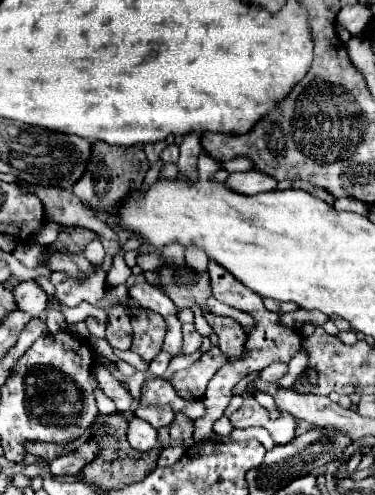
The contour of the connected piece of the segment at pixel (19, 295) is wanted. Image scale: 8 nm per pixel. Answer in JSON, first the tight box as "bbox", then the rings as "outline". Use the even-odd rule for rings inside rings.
{"bbox":[12,281,46,317],"outline":[[[24,281],[12,287],[16,307],[22,313],[28,313],[30,317],[40,317],[46,309],[46,293],[36,285],[36,281]]]}

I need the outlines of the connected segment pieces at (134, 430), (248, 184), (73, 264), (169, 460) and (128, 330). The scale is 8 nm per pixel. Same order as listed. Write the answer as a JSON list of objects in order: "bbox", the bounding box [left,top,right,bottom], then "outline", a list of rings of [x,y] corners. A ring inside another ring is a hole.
[{"bbox":[128,417,158,451],"outline":[[[132,417],[128,425],[128,441],[136,451],[150,451],[158,443],[158,431],[148,421]]]},{"bbox":[226,169,278,195],"outline":[[[256,169],[246,171],[246,173],[230,173],[230,177],[226,179],[226,185],[232,191],[238,191],[242,195],[256,195],[262,191],[272,191],[276,189],[278,181],[266,173],[260,173]]]},{"bbox":[46,253,92,279],"outline":[[[60,253],[50,255],[46,259],[46,267],[50,267],[52,271],[64,271],[72,279],[80,279],[80,275],[86,275],[92,269],[92,265],[88,263],[86,257],[82,257],[82,255],[60,255]]]},{"bbox":[158,447,184,467],"outline":[[[168,447],[160,453],[160,459],[158,459],[158,465],[164,467],[164,465],[172,465],[176,463],[180,457],[184,455],[184,447]]]},{"bbox":[106,305,132,351],"outline":[[[114,305],[108,313],[108,329],[106,329],[106,341],[120,351],[130,349],[132,345],[132,327],[130,327],[130,315],[124,305]]]}]

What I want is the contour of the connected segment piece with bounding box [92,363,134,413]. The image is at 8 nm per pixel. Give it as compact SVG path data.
M94 363L92 365L92 375L102 375L102 379L100 379L100 387L102 387L102 391L106 393L106 397L110 397L114 403L116 403L116 407L122 411L122 413L126 413L128 409L130 409L130 405L132 405L132 395L130 395L130 391L102 365L102 363Z

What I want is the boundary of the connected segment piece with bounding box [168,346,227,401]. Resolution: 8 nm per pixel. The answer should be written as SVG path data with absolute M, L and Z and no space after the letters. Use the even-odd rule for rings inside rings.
M212 347L210 350L194 365L188 369L182 369L174 373L168 381L176 389L176 393L184 399L200 401L204 397L208 381L214 377L214 373L226 363L227 359L218 347Z

